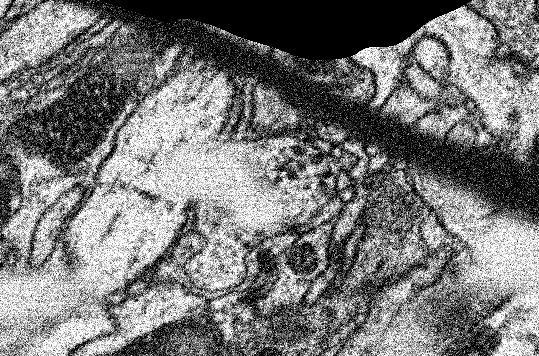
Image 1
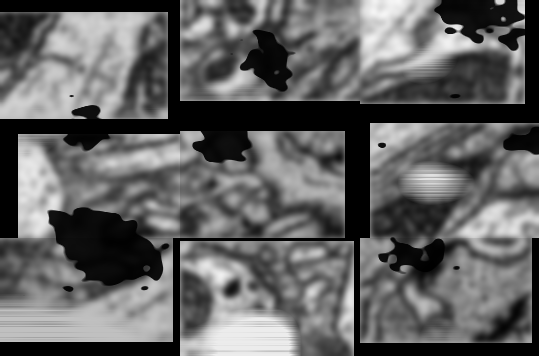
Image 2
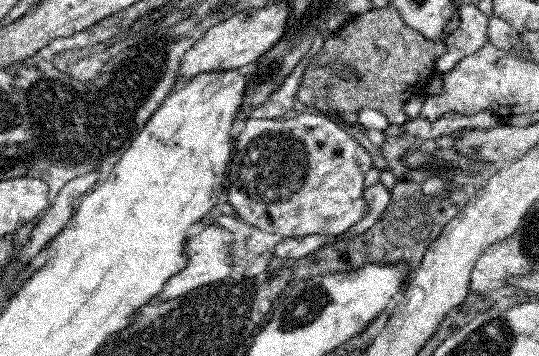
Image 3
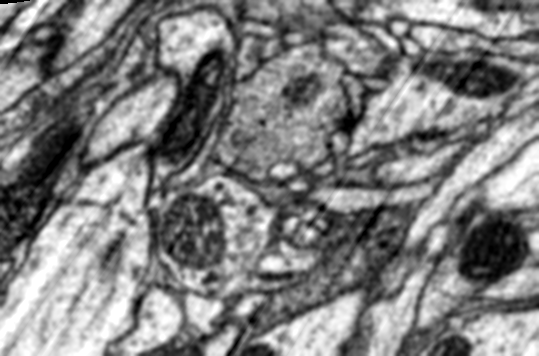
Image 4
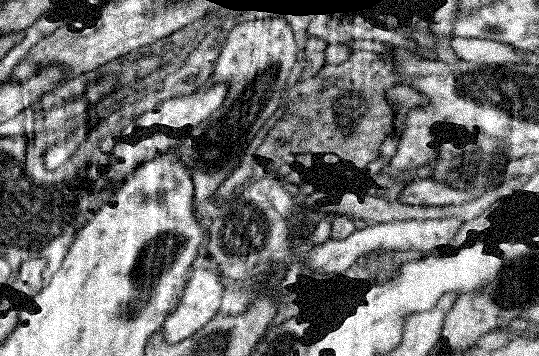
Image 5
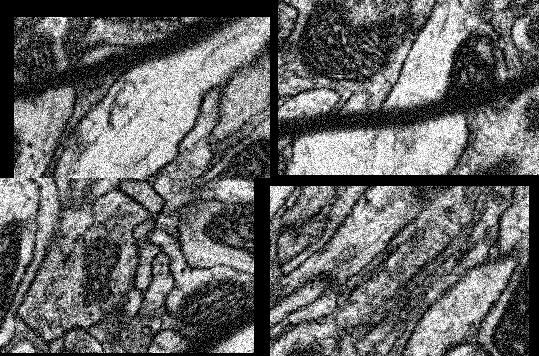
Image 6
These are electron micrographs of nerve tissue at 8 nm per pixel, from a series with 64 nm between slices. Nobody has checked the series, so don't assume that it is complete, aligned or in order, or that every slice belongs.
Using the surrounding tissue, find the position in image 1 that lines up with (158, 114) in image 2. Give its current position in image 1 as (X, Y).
(225, 226)

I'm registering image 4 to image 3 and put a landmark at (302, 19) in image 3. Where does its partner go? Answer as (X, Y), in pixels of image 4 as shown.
(200, 77)

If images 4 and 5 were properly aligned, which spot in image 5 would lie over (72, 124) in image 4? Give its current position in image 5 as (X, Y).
(110, 118)

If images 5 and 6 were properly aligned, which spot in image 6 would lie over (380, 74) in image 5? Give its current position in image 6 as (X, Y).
(131, 216)

